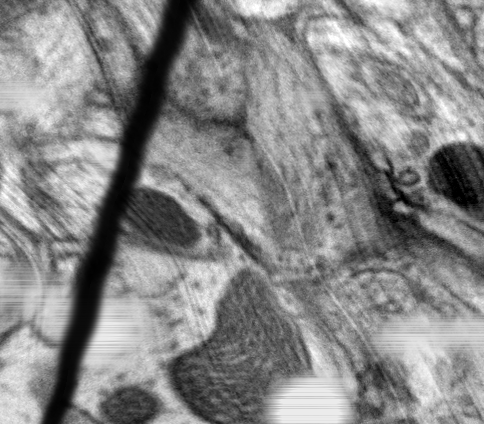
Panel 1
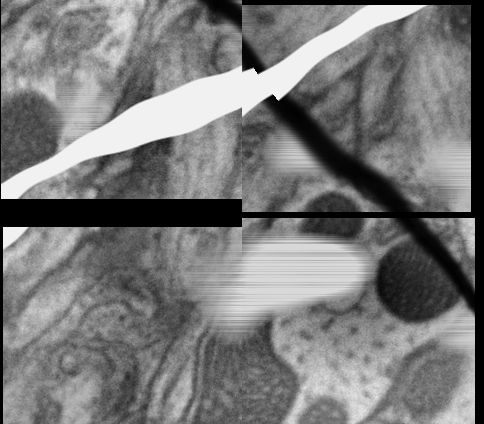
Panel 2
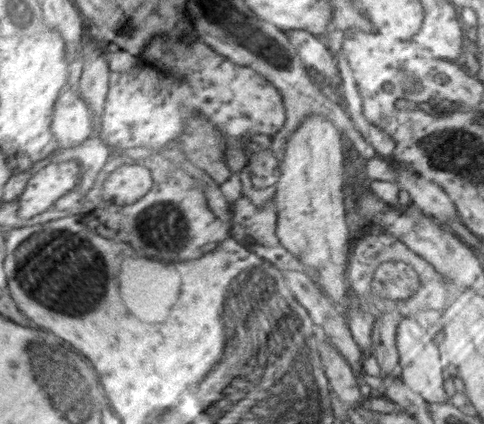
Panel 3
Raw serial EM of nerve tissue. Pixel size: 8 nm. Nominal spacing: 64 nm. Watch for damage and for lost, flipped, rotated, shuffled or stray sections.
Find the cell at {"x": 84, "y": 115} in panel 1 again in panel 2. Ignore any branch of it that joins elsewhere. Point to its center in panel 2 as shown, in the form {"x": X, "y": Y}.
{"x": 383, "y": 158}

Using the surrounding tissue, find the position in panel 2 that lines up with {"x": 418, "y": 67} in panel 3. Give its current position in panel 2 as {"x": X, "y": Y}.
{"x": 66, "y": 10}

